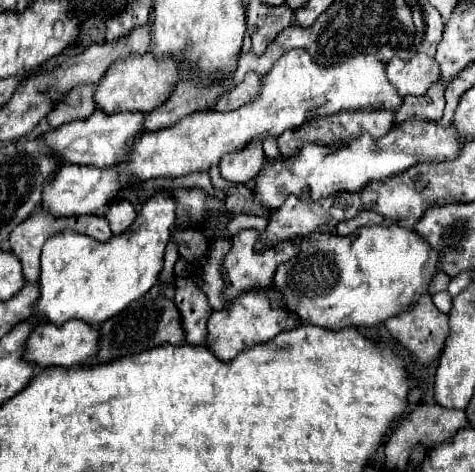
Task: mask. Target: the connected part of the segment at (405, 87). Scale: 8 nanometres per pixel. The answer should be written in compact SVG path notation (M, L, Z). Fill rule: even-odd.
M424 55L412 57L412 61L394 57L386 65L386 75L400 97L424 95L436 81L440 81L440 65L436 63L436 59Z

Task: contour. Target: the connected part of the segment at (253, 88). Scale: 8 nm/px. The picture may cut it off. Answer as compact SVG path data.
M248 73L242 83L234 85L230 91L226 91L218 101L216 101L216 111L234 111L250 101L254 101L260 95L262 77L256 73Z

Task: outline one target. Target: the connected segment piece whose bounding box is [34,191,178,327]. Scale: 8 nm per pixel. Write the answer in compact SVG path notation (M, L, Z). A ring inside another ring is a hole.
M158 191L142 203L132 227L122 235L113 236L106 243L96 243L94 239L88 239L86 235L78 235L74 231L64 231L50 237L42 249L42 275L38 283L40 301L34 315L40 321L46 319L46 321L52 321L54 325L62 325L64 321L70 321L70 319L80 319L98 327L100 323L108 321L110 317L126 309L132 301L138 301L140 297L144 297L146 291L158 281L158 275L164 267L164 249L176 225L176 207L178 207L178 201L172 193Z

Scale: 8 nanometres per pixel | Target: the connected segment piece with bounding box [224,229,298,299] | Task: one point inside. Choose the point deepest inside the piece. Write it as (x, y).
(245, 269)

